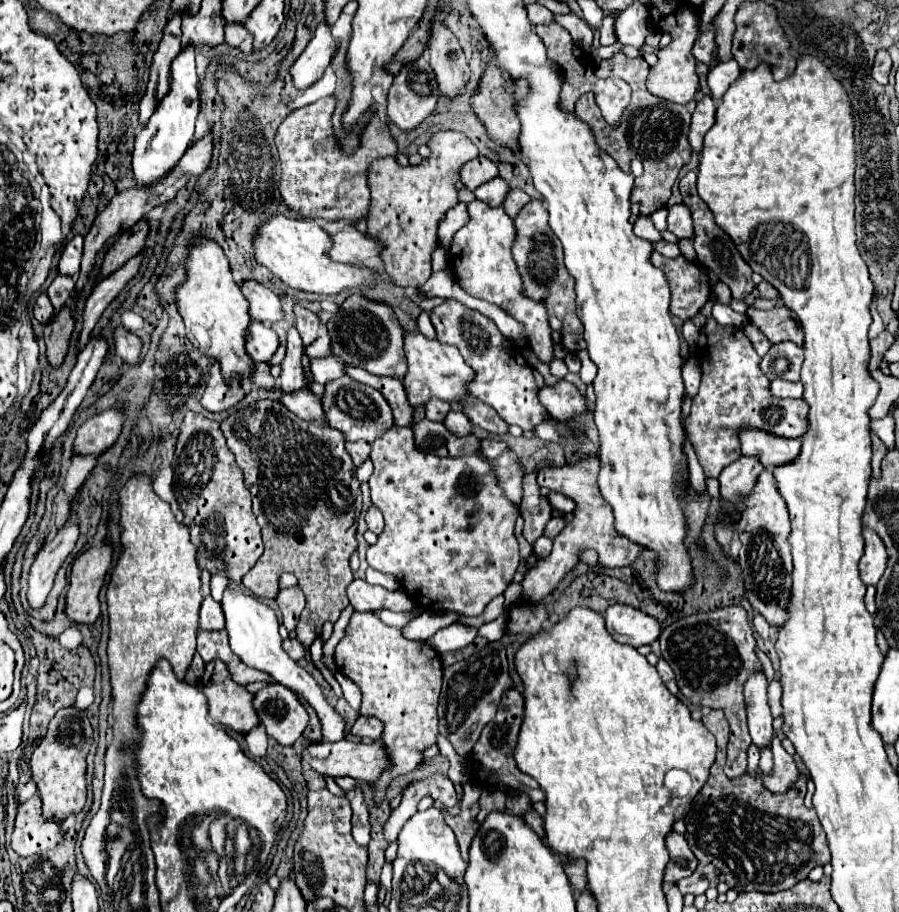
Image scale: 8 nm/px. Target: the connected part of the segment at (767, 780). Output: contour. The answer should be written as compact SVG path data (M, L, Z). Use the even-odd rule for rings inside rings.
M773 737L771 751L773 751L773 773L765 775L763 783L769 791L779 793L779 791L789 789L795 783L795 779L799 777L801 771L797 769L793 757L783 749L779 737Z

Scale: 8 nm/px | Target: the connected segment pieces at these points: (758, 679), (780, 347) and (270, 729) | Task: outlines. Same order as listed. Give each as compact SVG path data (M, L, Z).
M763 671L751 673L745 681L745 703L747 703L747 725L757 747L763 747L773 737L773 715L767 703L767 677Z
M783 341L771 345L769 353L761 361L761 371L769 381L773 379L799 381L801 365L803 365L803 349L795 343Z
M277 683L255 693L255 709L269 737L283 747L293 747L309 723L309 713L299 697Z

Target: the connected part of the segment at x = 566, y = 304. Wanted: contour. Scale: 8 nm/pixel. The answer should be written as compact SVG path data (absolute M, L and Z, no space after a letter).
M531 199L525 205L525 209L521 209L521 213L515 217L515 225L517 225L517 239L513 243L513 259L523 277L525 295L535 301L545 301L549 307L549 315L555 315L557 319L561 319L563 345L571 353L585 349L581 319L577 317L577 307L575 307L575 281L569 275L569 271L565 271L563 249L561 249L561 243L557 241L557 237L553 235L553 231L549 229L547 209L545 209L543 201Z

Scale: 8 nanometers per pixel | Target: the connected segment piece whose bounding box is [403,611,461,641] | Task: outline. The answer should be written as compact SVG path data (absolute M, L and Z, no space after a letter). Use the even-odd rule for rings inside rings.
M423 611L417 619L413 619L409 625L403 627L405 637L409 639L419 639L419 641L427 641L429 637L433 637L441 627L447 627L451 623L455 623L461 615L455 611L445 611L445 613L429 613Z

